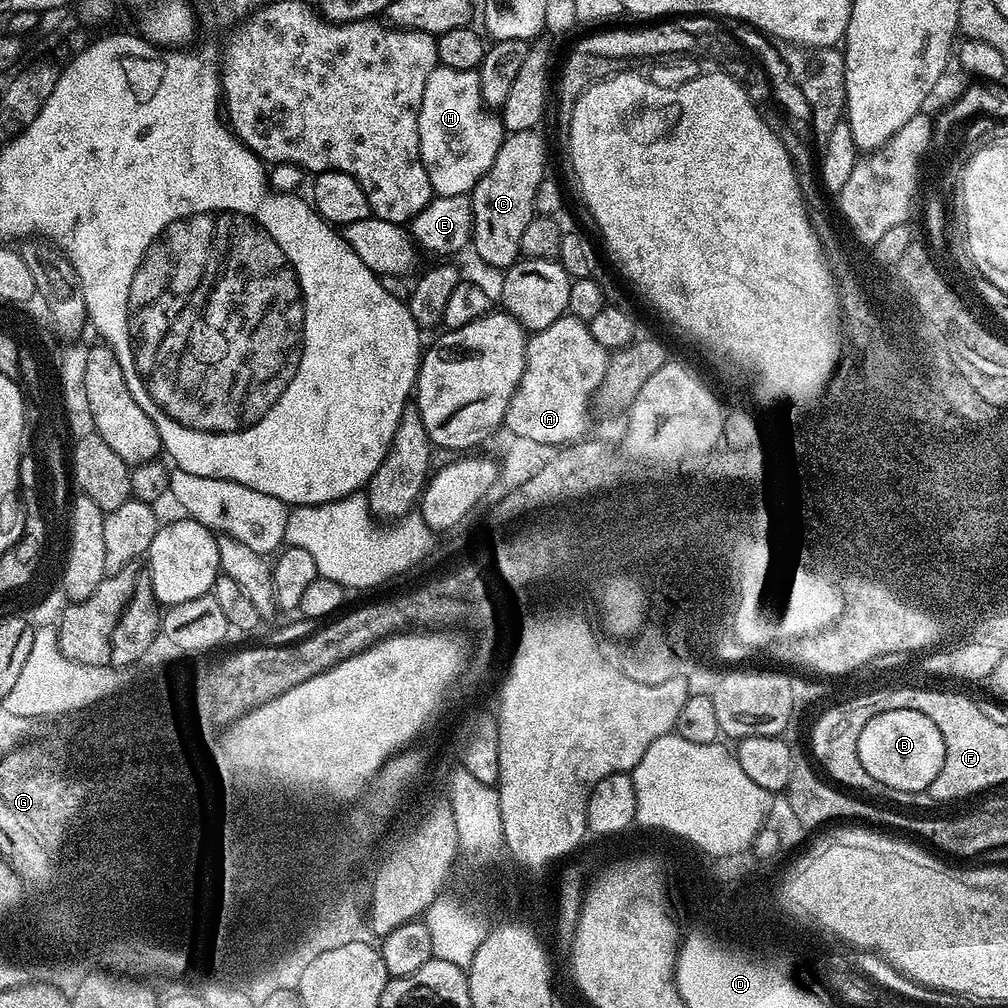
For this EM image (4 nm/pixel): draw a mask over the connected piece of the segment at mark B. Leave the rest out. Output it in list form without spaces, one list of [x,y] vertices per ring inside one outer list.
[[[918,710],[878,712],[858,734],[858,762],[862,762],[869,781],[877,780],[884,788],[927,793],[934,778],[938,778],[938,770],[942,770],[942,762],[946,762],[944,732]]]

